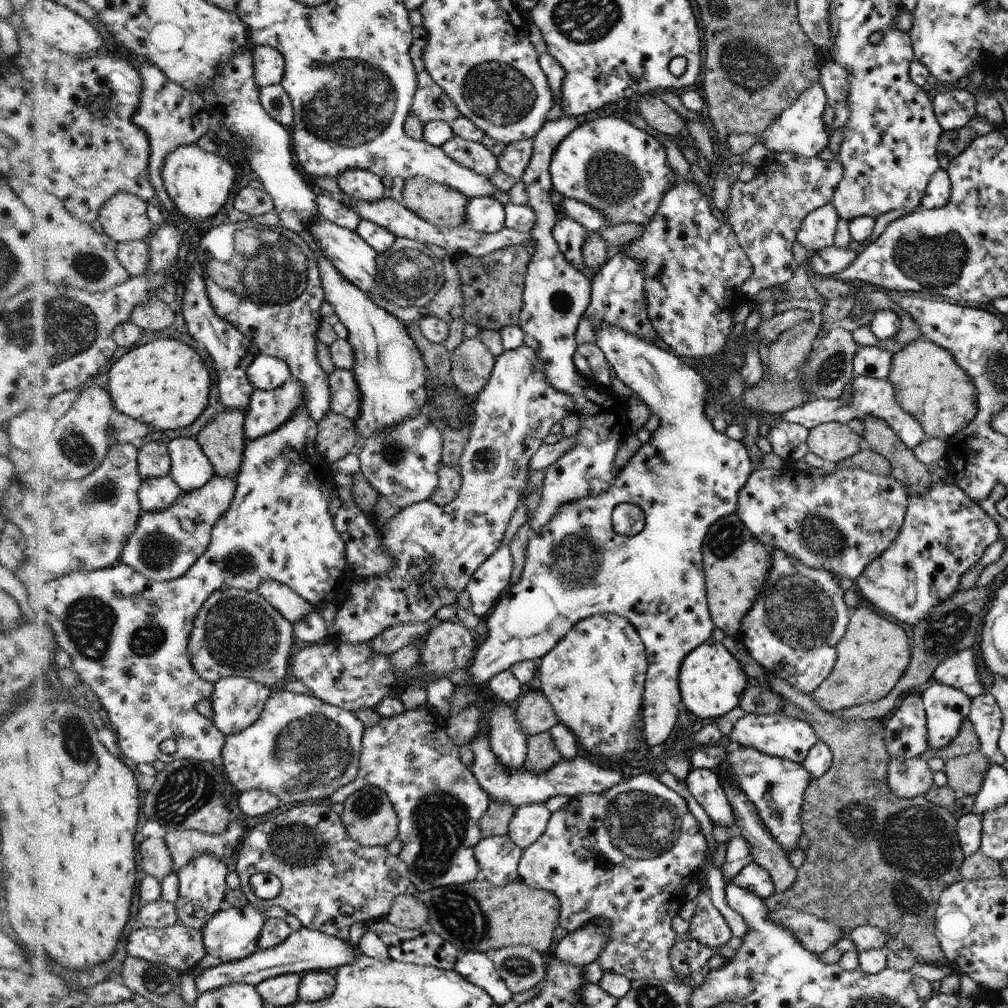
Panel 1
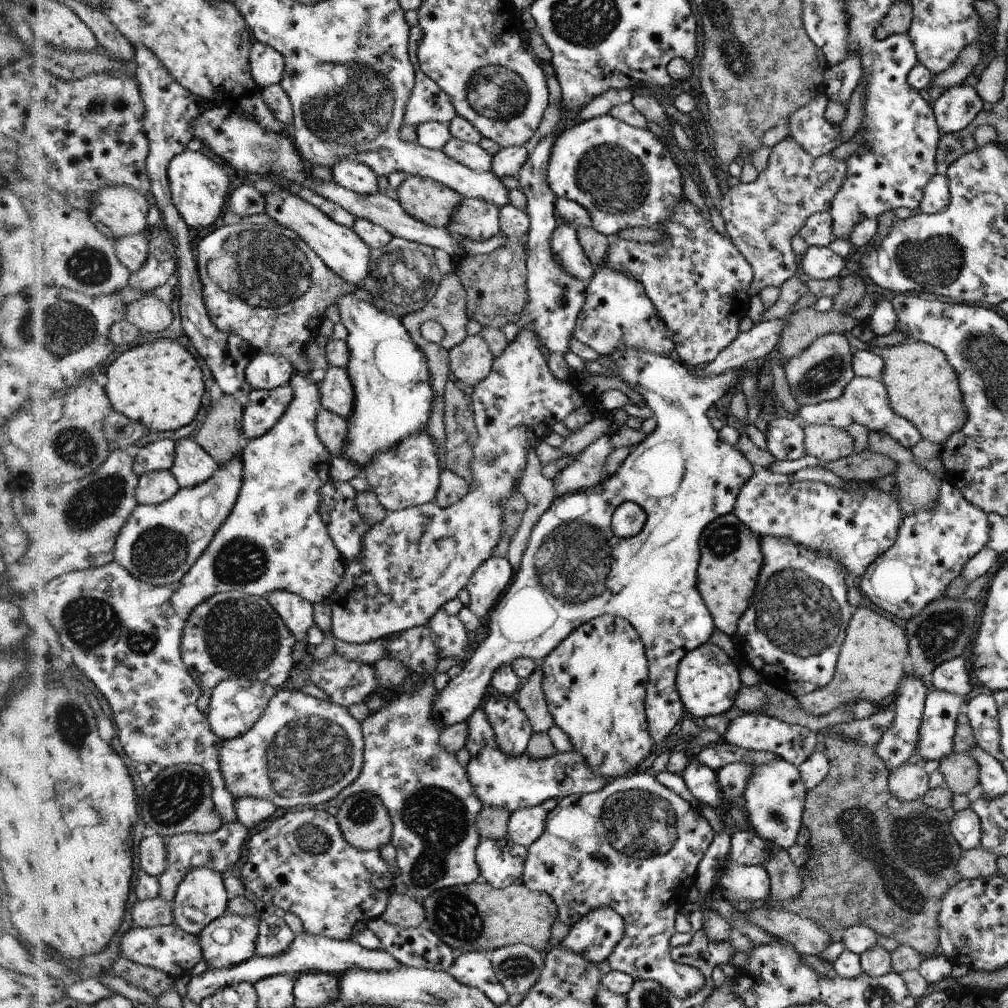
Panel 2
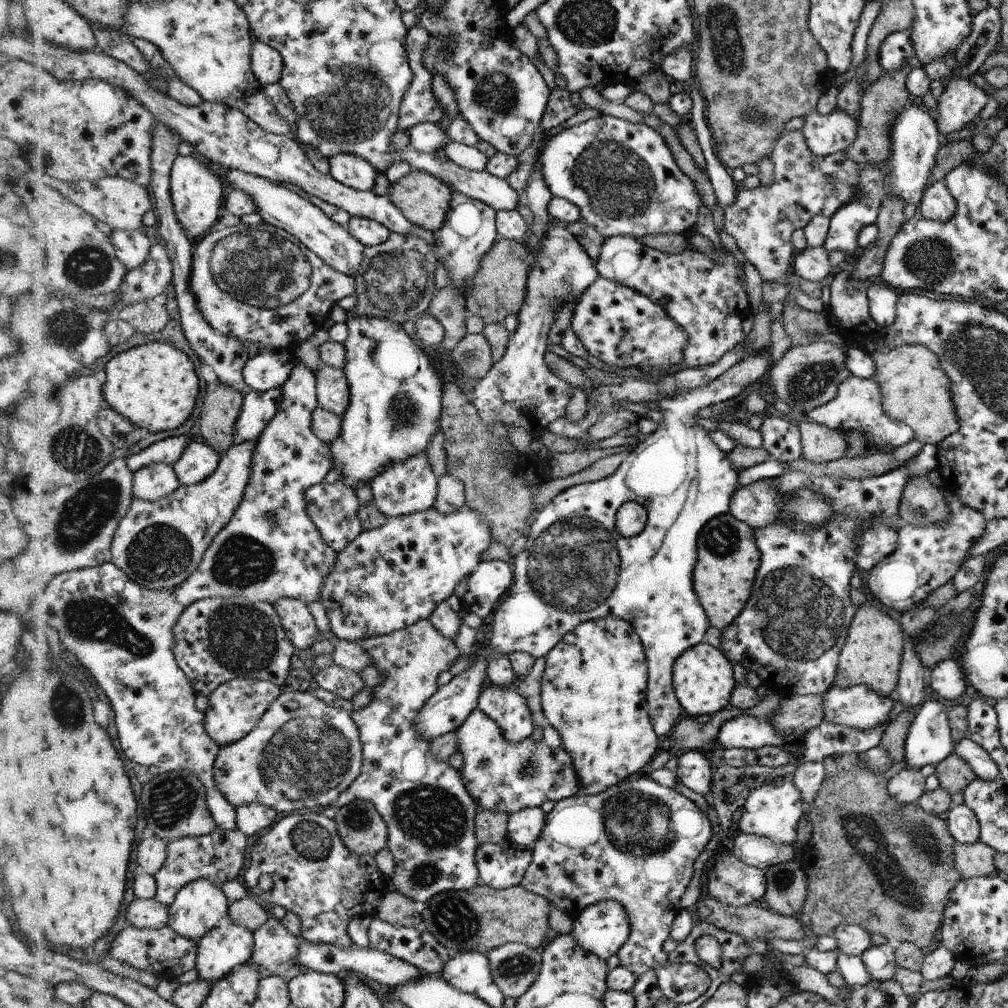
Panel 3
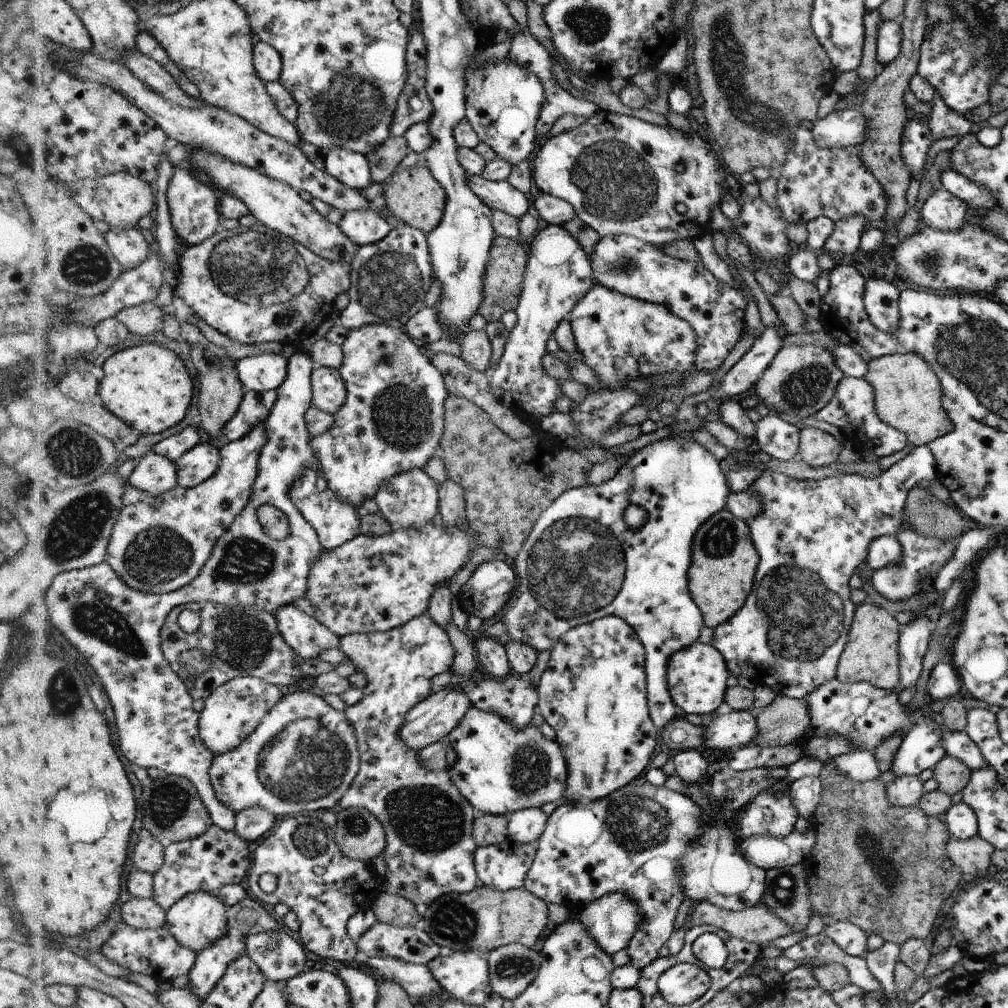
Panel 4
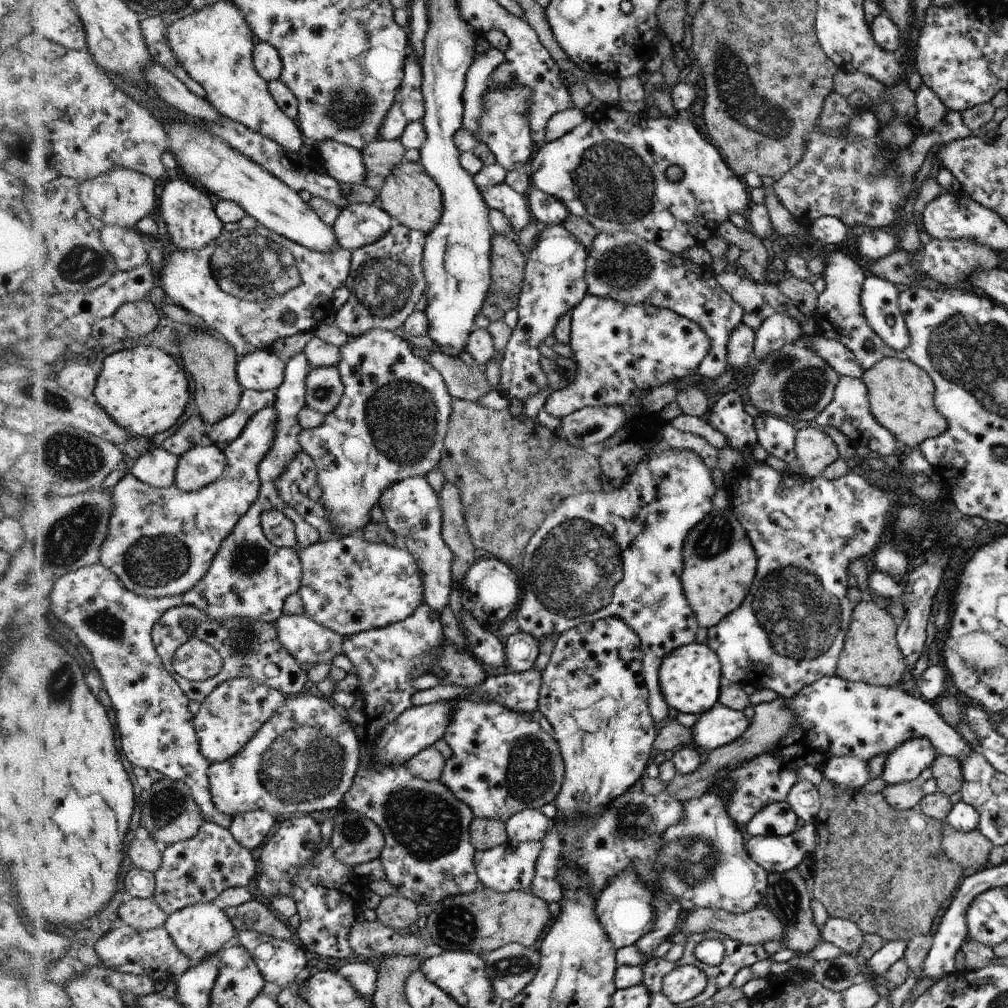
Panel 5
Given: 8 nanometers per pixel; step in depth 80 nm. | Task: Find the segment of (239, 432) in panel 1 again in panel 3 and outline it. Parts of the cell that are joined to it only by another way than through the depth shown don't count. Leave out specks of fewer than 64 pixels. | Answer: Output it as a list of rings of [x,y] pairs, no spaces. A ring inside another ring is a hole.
[[[220,380],[206,387],[206,406],[197,434],[223,457],[238,442],[238,420],[245,408],[246,395]]]

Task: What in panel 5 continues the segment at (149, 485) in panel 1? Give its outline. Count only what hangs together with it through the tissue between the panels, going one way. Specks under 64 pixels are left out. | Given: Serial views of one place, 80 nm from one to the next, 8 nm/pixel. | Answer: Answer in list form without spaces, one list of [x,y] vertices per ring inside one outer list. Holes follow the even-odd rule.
[[[158,447],[132,461],[132,472],[154,488],[172,488],[176,485],[181,458]]]

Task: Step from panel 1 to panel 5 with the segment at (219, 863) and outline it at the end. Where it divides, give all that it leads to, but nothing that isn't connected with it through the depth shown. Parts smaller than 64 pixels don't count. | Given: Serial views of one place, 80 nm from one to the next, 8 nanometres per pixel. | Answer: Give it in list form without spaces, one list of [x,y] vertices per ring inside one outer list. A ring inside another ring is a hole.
[[[198,902],[198,904],[190,904],[182,910],[178,910],[176,914],[169,916],[166,929],[170,935],[176,940],[178,948],[184,952],[188,958],[192,958],[192,967],[196,967],[202,960],[210,959],[214,954],[224,951],[224,946],[236,936],[236,926],[229,913],[225,912],[217,902]]]

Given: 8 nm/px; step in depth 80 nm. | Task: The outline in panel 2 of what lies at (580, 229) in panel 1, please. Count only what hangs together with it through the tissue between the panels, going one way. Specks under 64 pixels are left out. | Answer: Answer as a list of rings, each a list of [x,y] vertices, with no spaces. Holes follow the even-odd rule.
[[[559,222],[553,232],[551,243],[553,259],[563,265],[563,271],[582,282],[590,282],[596,274],[596,267],[586,256],[581,241],[578,240],[574,225]]]

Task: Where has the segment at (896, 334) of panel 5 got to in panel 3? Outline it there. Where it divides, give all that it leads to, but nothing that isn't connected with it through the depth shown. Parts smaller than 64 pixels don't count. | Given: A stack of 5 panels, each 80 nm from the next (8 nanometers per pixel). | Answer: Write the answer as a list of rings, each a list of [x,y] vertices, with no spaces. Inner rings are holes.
[[[882,283],[872,284],[864,293],[867,296],[864,308],[868,310],[869,317],[873,318],[876,327],[890,327],[895,322],[899,292]]]

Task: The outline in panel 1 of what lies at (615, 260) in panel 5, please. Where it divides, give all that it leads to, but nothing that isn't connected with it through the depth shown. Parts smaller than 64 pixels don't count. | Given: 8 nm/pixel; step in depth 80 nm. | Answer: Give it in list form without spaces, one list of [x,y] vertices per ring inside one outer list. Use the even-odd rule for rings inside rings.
[[[694,179],[688,182],[682,180],[670,189],[642,236],[617,249],[618,252],[622,250],[644,266],[649,317],[660,340],[668,348],[674,349],[682,358],[700,359],[703,356],[720,355],[726,345],[730,345],[735,326],[732,314],[739,306],[751,305],[741,286],[753,275],[754,267],[733,230],[726,222],[720,224],[712,215],[710,202],[702,196]]]

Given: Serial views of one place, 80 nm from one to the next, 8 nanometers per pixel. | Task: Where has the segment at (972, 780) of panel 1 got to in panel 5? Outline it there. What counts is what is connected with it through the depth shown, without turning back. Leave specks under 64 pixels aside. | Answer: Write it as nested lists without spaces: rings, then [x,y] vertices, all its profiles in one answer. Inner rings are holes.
[[[938,756],[932,764],[932,775],[938,786],[937,791],[948,797],[961,792],[965,784],[964,768],[956,757]]]

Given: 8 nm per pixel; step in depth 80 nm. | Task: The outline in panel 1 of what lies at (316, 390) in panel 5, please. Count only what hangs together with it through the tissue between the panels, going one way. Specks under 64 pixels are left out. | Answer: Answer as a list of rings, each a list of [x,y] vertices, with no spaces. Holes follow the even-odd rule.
[[[334,369],[329,375],[332,412],[350,420],[360,418],[362,412],[362,392],[351,370]]]

